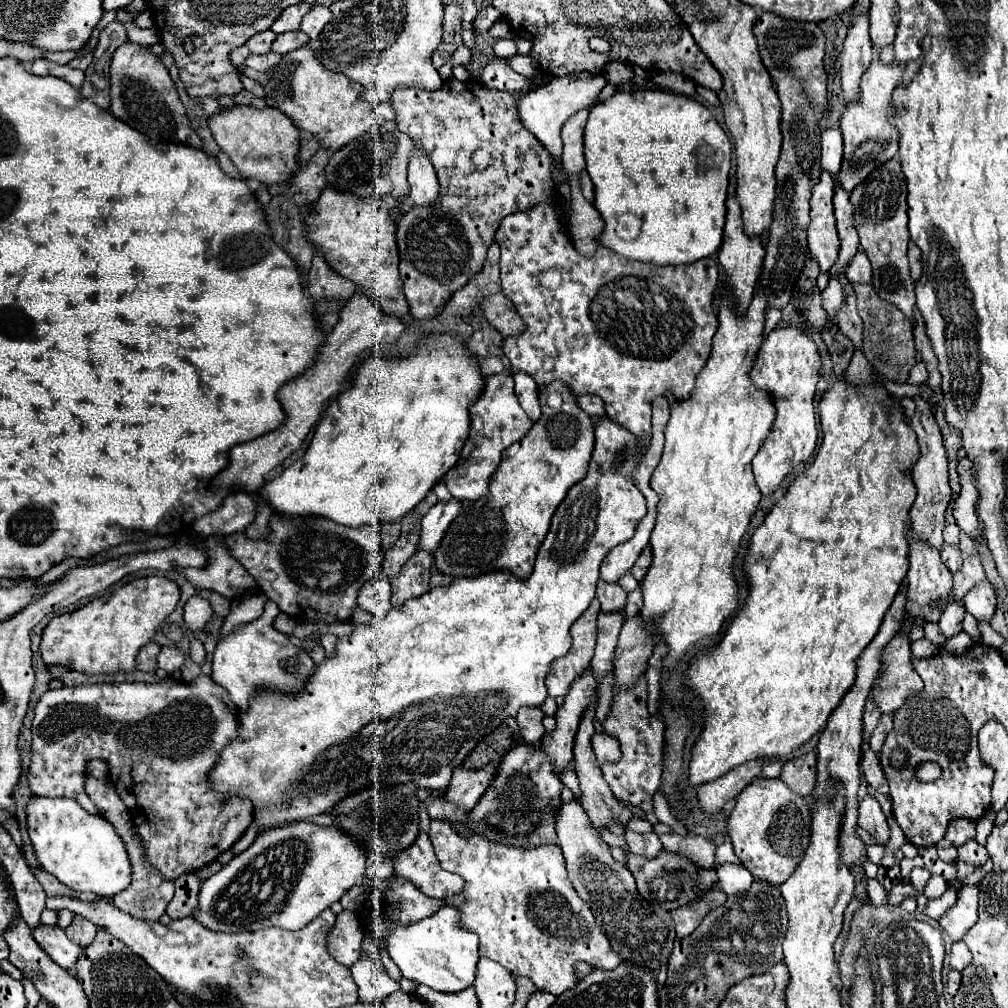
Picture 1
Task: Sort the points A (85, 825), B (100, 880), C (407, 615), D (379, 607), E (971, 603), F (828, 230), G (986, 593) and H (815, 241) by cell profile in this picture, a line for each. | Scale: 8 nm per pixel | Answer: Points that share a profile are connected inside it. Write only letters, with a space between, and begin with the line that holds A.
A B
C
D
E G
F H

